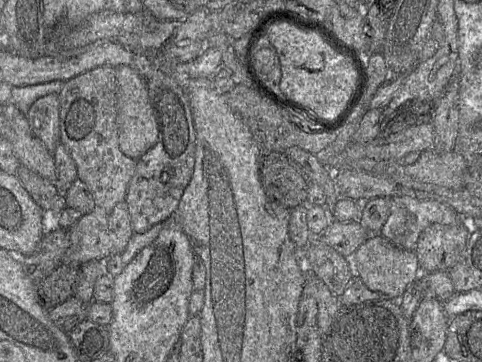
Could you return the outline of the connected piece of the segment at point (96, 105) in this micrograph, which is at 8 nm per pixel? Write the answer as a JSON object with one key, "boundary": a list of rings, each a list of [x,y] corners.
{"boundary":[[[99,66],[65,81],[60,98],[60,139],[77,166],[78,178],[90,189],[95,210],[110,216],[115,206],[126,200],[129,182],[135,170],[136,161],[122,153],[119,148],[117,124],[117,69],[113,66]]]}

